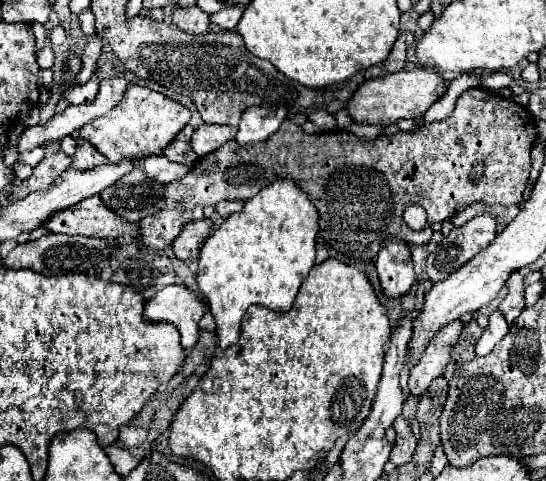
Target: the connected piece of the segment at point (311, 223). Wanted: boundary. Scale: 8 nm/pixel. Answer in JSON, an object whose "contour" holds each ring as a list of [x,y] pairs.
{"contour":[[[278,179],[260,195],[248,199],[240,213],[232,213],[202,245],[196,283],[214,319],[218,347],[226,349],[240,337],[240,321],[250,305],[288,311],[298,287],[314,265],[318,219],[308,195],[290,179]]]}

